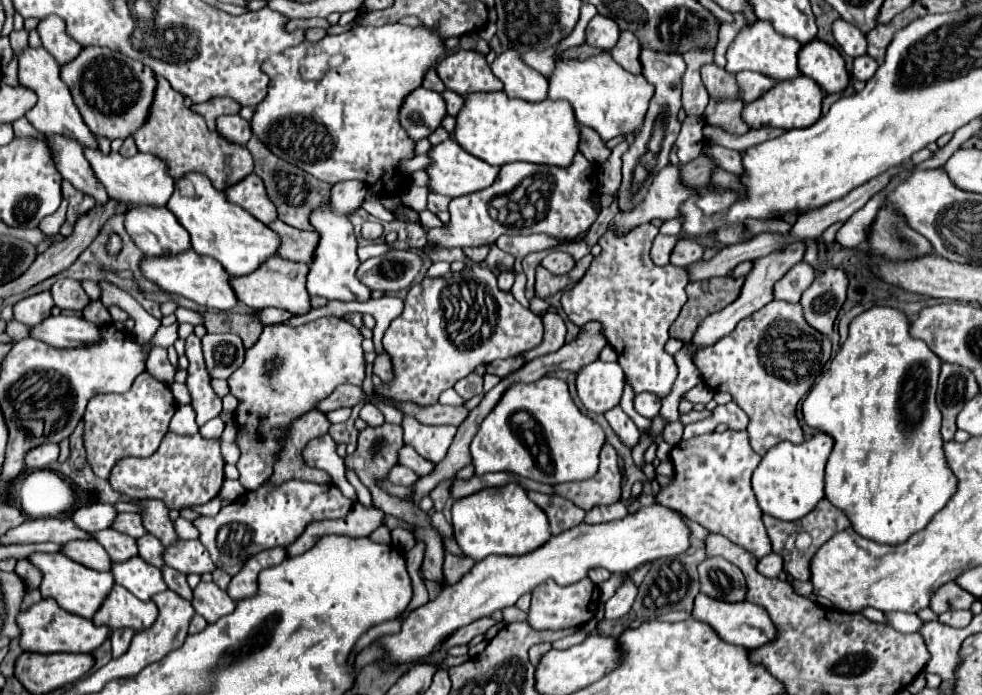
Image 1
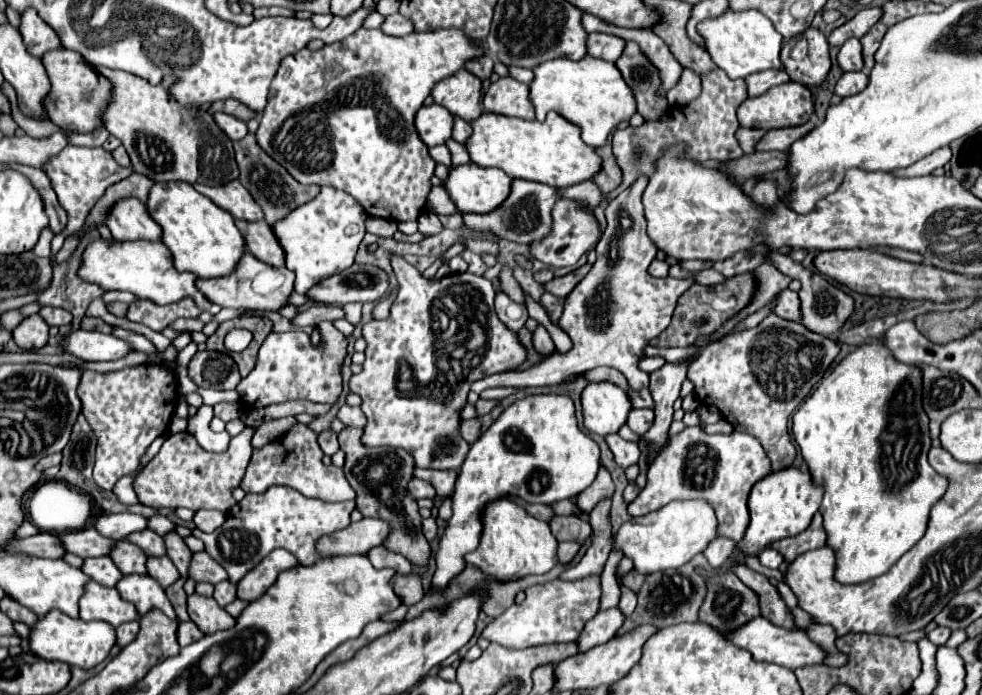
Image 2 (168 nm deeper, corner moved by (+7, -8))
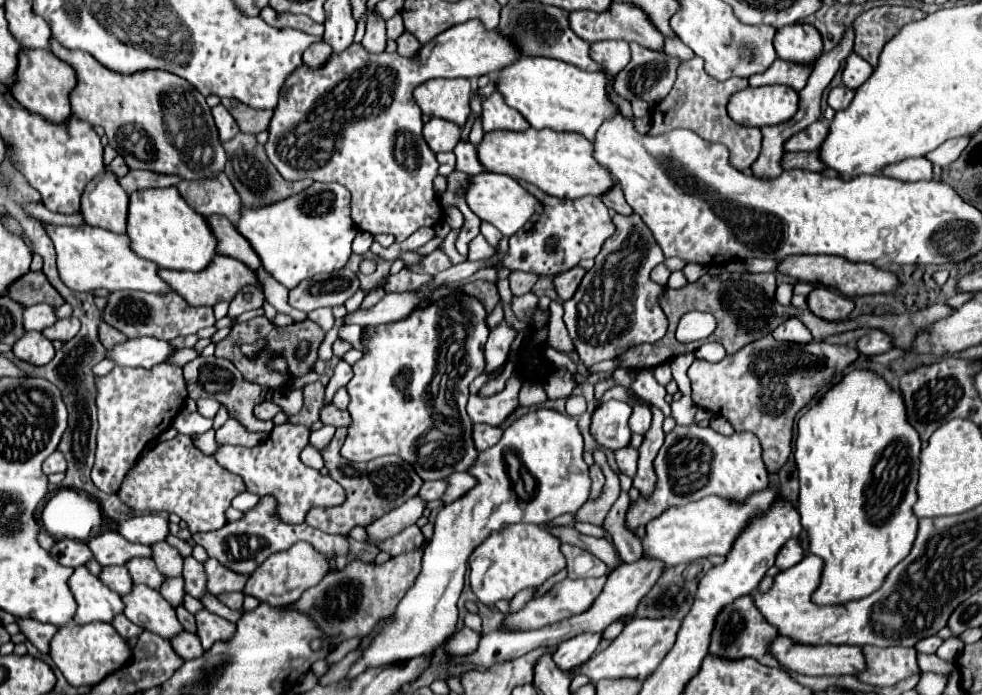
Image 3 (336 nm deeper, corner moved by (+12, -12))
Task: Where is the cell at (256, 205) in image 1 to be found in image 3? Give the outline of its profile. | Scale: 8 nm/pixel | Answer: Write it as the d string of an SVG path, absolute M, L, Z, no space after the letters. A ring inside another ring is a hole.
M225 173L205 181L181 181L177 189L187 205L201 215L225 215L229 221L237 221L239 217L241 197Z

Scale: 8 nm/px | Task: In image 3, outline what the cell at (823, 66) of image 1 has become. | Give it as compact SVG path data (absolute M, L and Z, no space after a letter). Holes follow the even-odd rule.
M807 23L777 29L775 45L777 45L777 57L793 63L807 63L807 61L811 63L823 53L819 31Z

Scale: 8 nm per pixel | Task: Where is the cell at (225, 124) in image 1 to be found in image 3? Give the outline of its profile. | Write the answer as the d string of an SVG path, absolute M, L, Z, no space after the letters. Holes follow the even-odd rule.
M221 103L217 107L213 107L211 113L215 117L215 125L219 129L219 139L221 141L229 141L231 137L235 137L239 133L239 127L237 127L235 119L231 117L231 113Z

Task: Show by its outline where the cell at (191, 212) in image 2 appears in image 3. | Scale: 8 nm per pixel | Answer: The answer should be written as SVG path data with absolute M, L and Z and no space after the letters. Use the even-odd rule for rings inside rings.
M177 187L131 193L127 235L131 249L139 257L157 263L161 269L175 271L203 271L211 263L217 247L217 239L213 237L205 217L185 205L185 199L179 195Z

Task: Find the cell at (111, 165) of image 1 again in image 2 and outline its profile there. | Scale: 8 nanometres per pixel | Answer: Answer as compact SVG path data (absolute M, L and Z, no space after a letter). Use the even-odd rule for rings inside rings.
M68 145L68 147L62 149L62 153L58 157L52 157L44 165L44 173L52 179L52 187L58 195L58 201L68 213L68 225L62 233L54 235L51 241L51 252L54 255L61 249L66 237L76 233L84 225L84 219L86 219L88 211L104 195L104 191L110 185L130 177L130 173L134 173L134 169L118 165L114 161L114 157L108 151L104 151L102 147L92 149L92 147L72 147L72 145Z

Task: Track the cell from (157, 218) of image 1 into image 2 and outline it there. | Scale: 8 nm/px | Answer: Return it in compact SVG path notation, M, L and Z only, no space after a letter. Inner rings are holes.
M134 197L118 201L106 221L116 241L158 241L162 243L162 229L150 217L144 203Z

